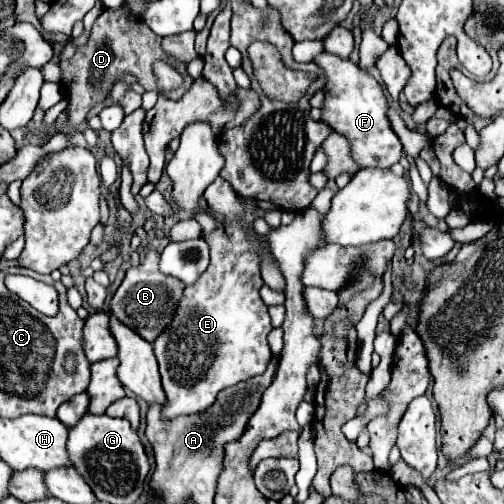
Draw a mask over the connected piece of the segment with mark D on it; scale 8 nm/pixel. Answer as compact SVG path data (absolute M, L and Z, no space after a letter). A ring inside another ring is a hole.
M120 6L118 10L102 10L92 26L88 42L80 46L68 62L60 64L62 86L70 96L70 106L66 110L66 114L70 116L70 130L78 130L78 124L86 120L88 112L96 104L102 104L106 100L114 82L124 74L136 76L138 84L142 84L144 90L156 90L156 78L152 74L152 64L156 60L168 62L166 52L162 52L162 38L154 34L142 20L130 20L130 8Z

